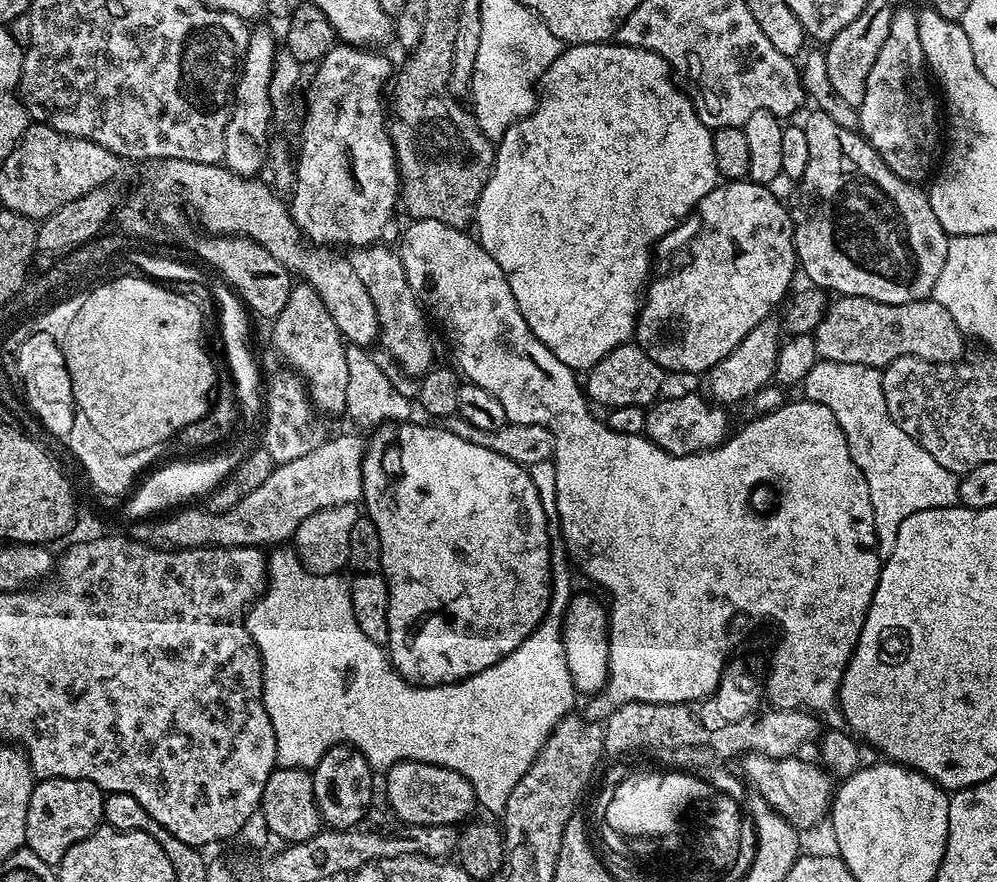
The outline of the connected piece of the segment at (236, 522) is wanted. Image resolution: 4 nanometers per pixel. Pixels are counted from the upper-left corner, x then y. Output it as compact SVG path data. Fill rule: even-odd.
M336 436L326 440L302 454L302 458L294 458L294 462L275 465L270 478L258 489L243 493L238 506L226 514L210 514L203 507L188 506L165 515L160 518L165 520L153 526L151 543L171 549L280 546L295 537L298 526L310 514L318 514L318 510L330 506L356 504L362 496L360 463L364 460L365 437Z

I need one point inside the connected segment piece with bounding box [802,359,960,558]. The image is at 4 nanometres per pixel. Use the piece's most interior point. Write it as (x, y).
(903, 480)

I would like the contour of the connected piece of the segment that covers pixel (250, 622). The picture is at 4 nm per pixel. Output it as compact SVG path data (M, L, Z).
M280 546L275 549L276 553L271 553L268 556L268 586L264 590L263 596L248 609L246 613L246 623L248 625L248 633L250 638L254 638L254 642L258 646L260 651L260 661L264 663L264 705L266 706L266 714L270 718L270 722L274 726L274 738L276 739L276 763L281 768L303 768L305 770L315 769L316 763L323 758L329 750L331 750L336 744L351 744L352 747L357 748L362 755L366 758L366 762L374 770L387 770L393 768L396 764L401 764L403 760L417 760L418 762L426 762L427 764L433 764L434 766L442 766L443 768L449 768L454 770L458 774L462 774L462 778L466 778L470 782L470 786L476 792L476 802L481 809L485 808L488 812L496 812L496 814L503 813L506 802L510 798L510 790L514 790L514 786L518 786L518 782L522 778L522 774L526 774L526 770L530 770L530 766L534 762L534 758L544 748L544 743L548 735L554 730L554 726L565 716L569 715L573 711L572 703L578 699L578 693L575 686L572 684L572 676L570 670L567 668L566 654L563 650L563 638L561 636L561 618L567 613L568 603L570 599L570 591L568 592L568 584L564 580L557 579L552 585L552 599L550 601L551 614L544 617L540 621L540 625L535 630L528 633L528 637L522 642L522 646L512 649L512 653L506 658L502 658L497 664L489 664L486 670L482 670L476 676L471 676L468 680L457 680L455 684L439 684L433 688L422 688L410 683L408 680L403 680L396 669L393 668L391 660L388 659L385 649L381 645L370 642L370 638L366 638L366 634L362 634L362 629L358 627L358 621L354 619L354 606L350 602L350 584L347 579L343 580L343 575L337 574L334 576L315 576L313 572L308 571L308 567L300 561L300 555L296 553L295 547L292 546Z

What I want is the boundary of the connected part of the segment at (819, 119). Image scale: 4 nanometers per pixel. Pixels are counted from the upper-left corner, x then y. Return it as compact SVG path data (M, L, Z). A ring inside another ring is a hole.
M812 110L802 120L802 127L806 130L810 159L806 174L795 181L790 211L798 268L808 275L807 283L837 297L857 296L887 304L929 299L938 274L942 274L950 237L942 230L934 210L930 210L927 191L898 178L859 131L838 126L830 114Z

